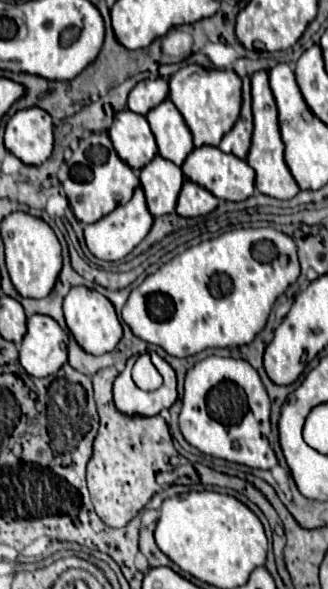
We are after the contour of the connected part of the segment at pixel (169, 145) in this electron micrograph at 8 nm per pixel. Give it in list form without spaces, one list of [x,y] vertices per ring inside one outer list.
[[[164,100],[164,104],[152,108],[152,112],[146,114],[146,120],[154,132],[158,154],[176,166],[182,166],[186,156],[194,150],[194,144],[192,134],[172,100]]]

